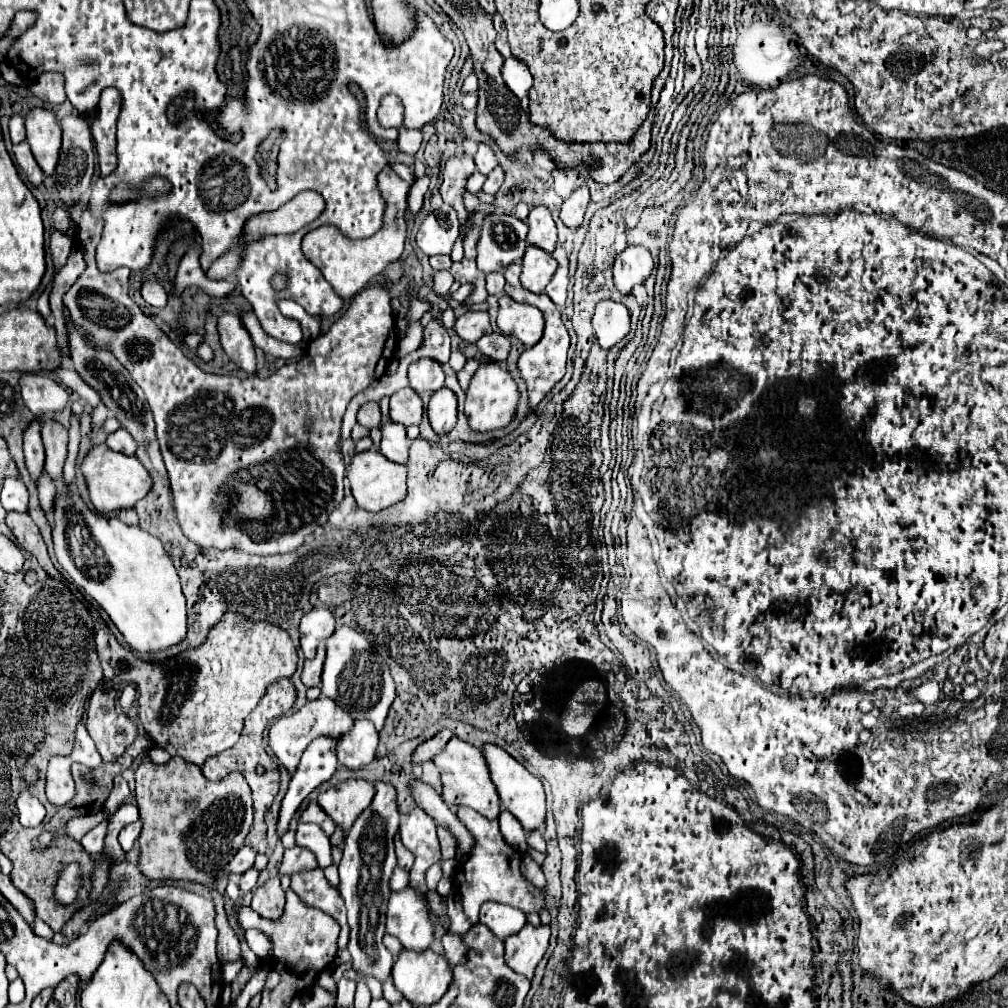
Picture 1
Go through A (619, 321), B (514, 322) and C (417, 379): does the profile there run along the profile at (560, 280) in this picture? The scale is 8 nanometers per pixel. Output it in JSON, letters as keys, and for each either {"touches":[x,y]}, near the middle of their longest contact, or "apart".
{"A":"apart","B":"apart","C":"apart"}

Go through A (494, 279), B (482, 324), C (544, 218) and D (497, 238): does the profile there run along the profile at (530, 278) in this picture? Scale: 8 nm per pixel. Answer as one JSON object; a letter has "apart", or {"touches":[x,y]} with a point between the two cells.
{"A":"apart","B":"apart","C":{"touches":[539,248]},"D":{"touches":[524,252]}}

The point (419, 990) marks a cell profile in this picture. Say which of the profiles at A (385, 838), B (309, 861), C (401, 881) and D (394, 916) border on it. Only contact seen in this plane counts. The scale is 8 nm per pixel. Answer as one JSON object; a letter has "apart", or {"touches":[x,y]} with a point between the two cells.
{"A":{"touches":[391,967]},"B":"apart","C":"apart","D":{"touches":[415,950]}}

